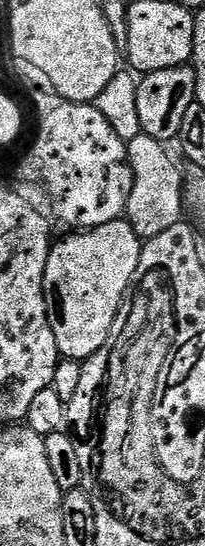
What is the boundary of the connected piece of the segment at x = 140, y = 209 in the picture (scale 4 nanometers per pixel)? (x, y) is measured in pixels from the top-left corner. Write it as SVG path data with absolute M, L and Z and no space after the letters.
M144 133L127 143L127 159L133 168L133 192L129 196L125 220L141 240L161 236L161 232L173 228L173 224L184 217L183 174L167 150L170 149L164 143Z

